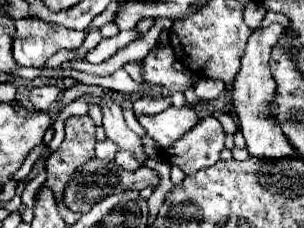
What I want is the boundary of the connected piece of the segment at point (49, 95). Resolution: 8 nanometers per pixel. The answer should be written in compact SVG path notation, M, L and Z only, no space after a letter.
M41 86L41 88L31 88L29 90L29 100L31 100L31 104L33 104L33 108L35 110L49 110L53 104L55 104L55 100L57 100L57 96L61 94L61 86Z

